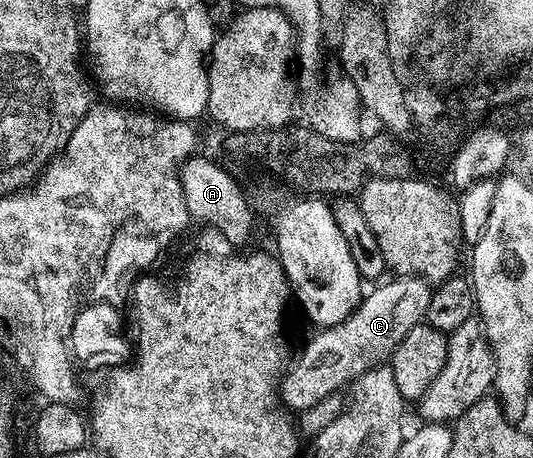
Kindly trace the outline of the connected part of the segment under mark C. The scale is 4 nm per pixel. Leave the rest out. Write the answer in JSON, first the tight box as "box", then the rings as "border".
{"box":[281,276,431,409],"border":[[[397,276],[381,285],[376,285],[376,290],[372,294],[370,291],[344,322],[315,332],[319,334],[308,340],[299,359],[290,363],[281,380],[281,400],[288,409],[311,409],[325,396],[342,391],[346,382],[354,383],[366,370],[386,363],[401,340],[424,321],[431,299],[430,283],[422,278]]]}

